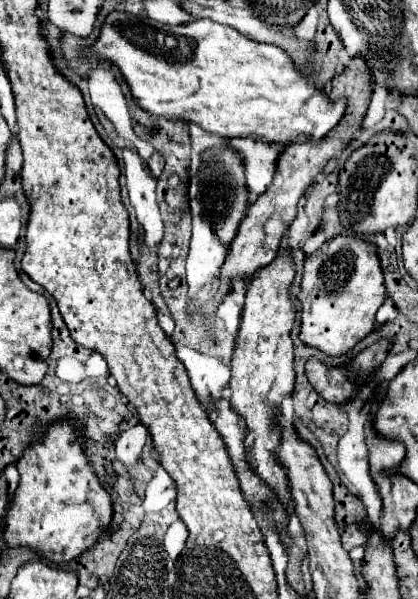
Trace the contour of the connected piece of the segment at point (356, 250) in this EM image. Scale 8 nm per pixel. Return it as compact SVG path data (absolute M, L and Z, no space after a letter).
M338 235L326 241L318 251L306 257L300 287L300 339L306 345L312 345L332 357L350 351L374 329L376 311L386 299L386 287L376 245L346 235Z

